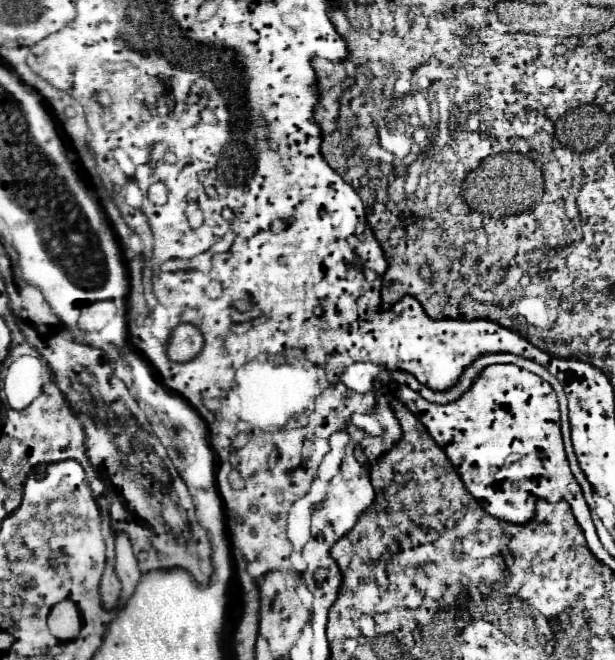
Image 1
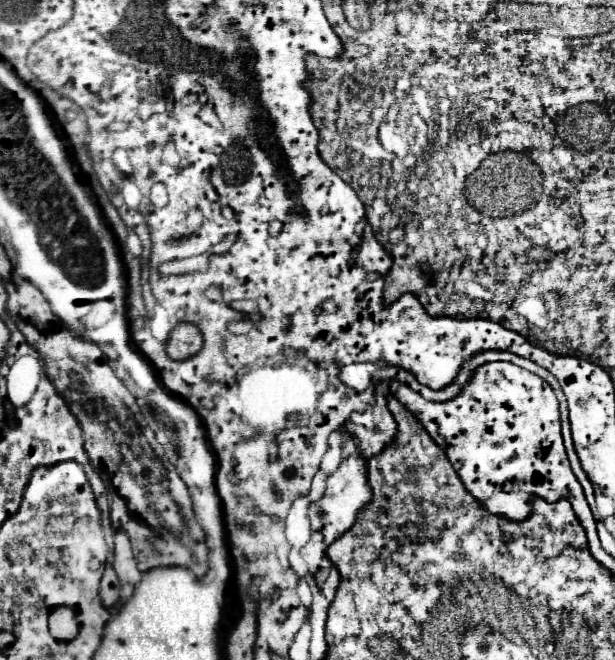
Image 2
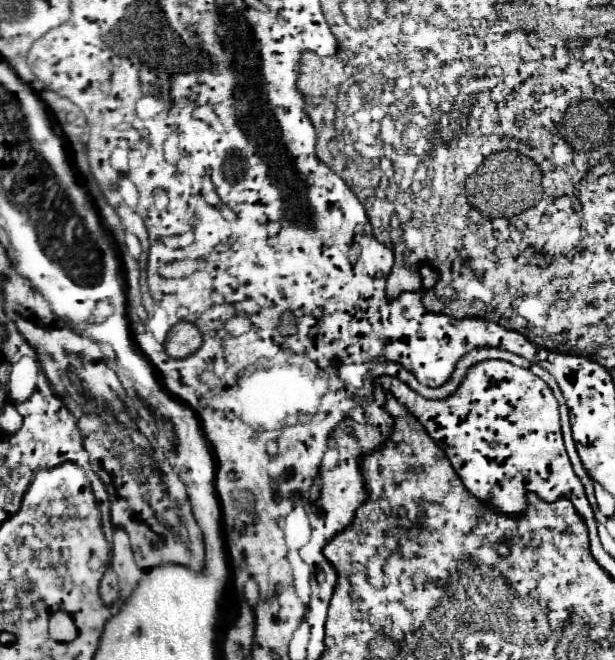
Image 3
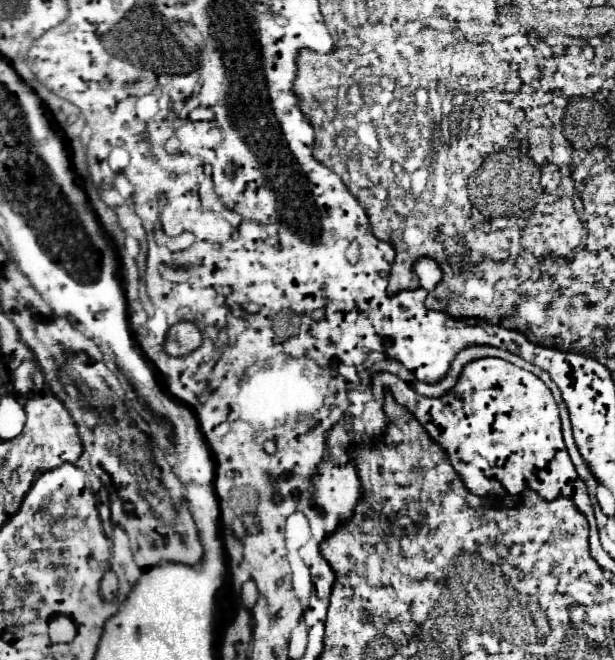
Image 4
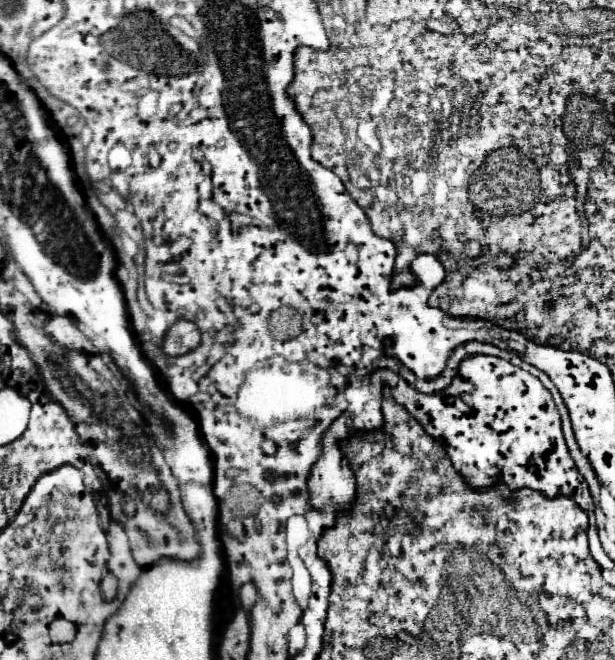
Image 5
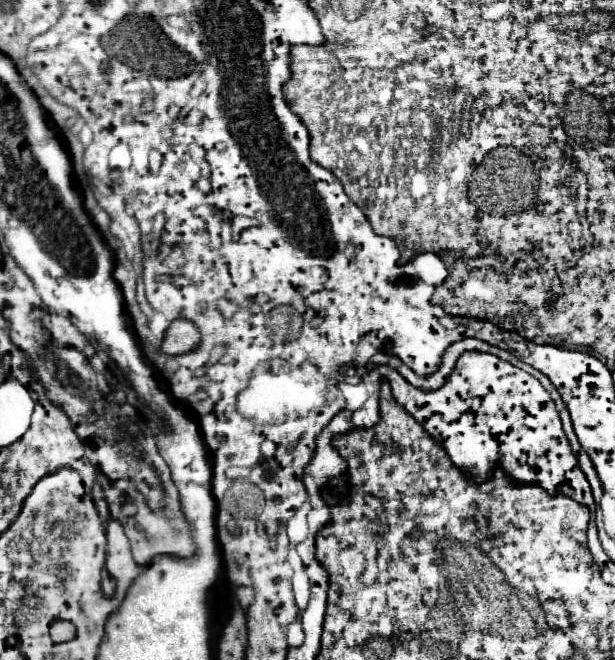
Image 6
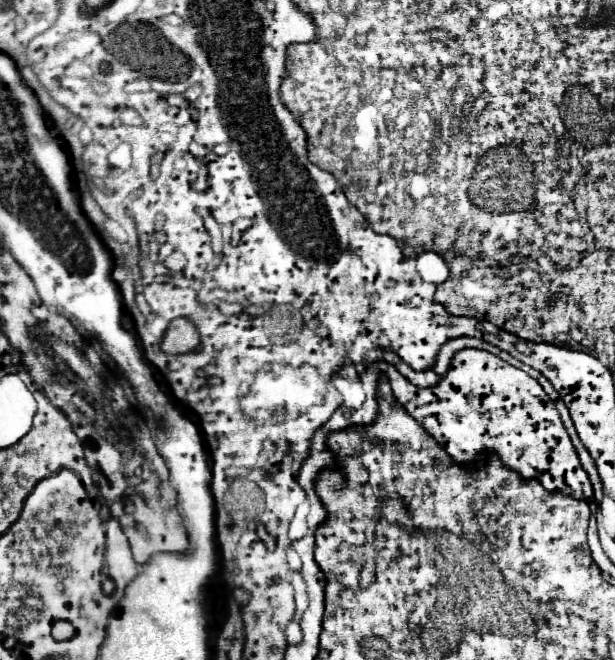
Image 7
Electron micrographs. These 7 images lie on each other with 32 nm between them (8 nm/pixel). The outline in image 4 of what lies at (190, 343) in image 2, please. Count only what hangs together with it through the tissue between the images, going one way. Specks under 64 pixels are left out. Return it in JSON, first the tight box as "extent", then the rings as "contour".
{"extent":[164,322,202,358],"contour":[[[178,322],[168,330],[164,350],[166,354],[180,358],[194,352],[200,344],[202,344],[202,332],[198,330],[198,326],[194,322]]]}

